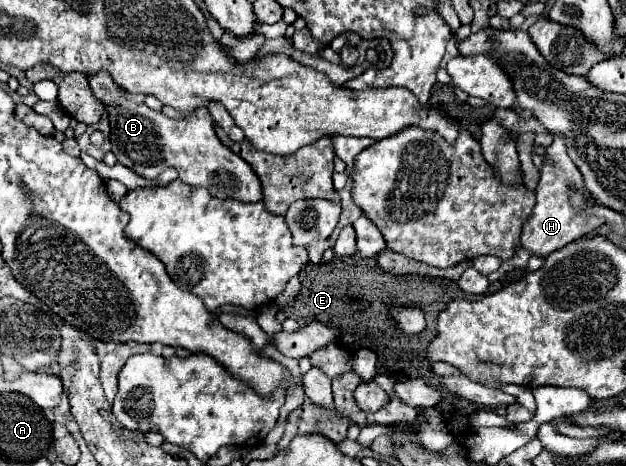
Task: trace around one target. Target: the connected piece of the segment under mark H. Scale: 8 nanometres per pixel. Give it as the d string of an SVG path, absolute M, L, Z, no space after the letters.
M554 136L552 146L546 148L546 160L540 168L540 182L536 188L536 206L534 206L532 214L528 216L524 230L522 230L520 240L522 240L524 250L530 250L536 256L548 256L548 254L564 248L572 240L580 238L582 234L604 224L604 220L600 220L588 212L576 212L570 204L570 196L568 196L570 190L588 192L584 186L580 170L576 168L576 164L566 154L564 140L560 136Z

